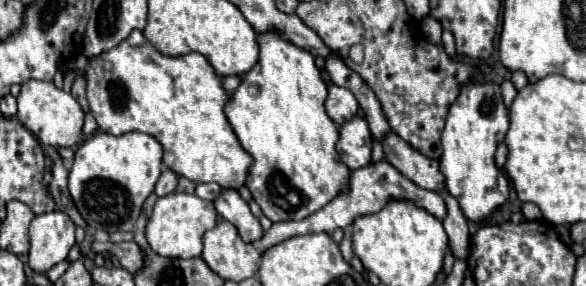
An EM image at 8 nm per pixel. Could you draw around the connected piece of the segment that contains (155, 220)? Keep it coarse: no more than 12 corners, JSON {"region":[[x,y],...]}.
{"region":[[160,197],[146,223],[154,253],[192,259],[216,225],[214,203]]}

